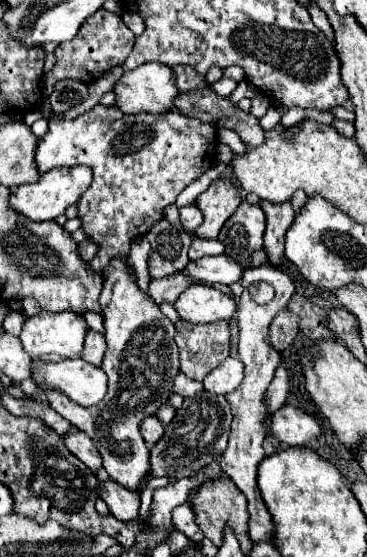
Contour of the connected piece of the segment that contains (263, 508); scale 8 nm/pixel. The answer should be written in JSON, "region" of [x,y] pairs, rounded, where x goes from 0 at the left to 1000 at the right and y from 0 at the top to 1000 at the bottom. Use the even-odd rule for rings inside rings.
{"region":[[[711,476],[700,483],[673,483],[657,497],[657,512],[668,522],[646,544],[646,551],[651,551],[646,573],[651,573],[651,645],[668,652],[668,680],[635,706],[619,709],[629,731],[635,731],[640,752],[635,752],[635,770],[624,781],[619,810],[602,817],[597,835],[613,846],[613,853],[624,853],[624,860],[668,885],[668,892],[678,899],[678,925],[684,925],[678,928],[678,964],[689,971],[744,971],[744,964],[738,964],[744,961],[744,935],[738,935],[728,907],[711,892],[711,882],[700,874],[700,838],[722,820],[717,788],[728,781],[728,767],[722,767],[728,727],[717,724],[717,716],[722,716],[728,695],[744,684],[749,666],[766,652],[760,634],[733,616],[733,583],[738,583],[744,569],[766,555],[777,555],[777,548],[787,544],[793,530],[804,526],[804,512],[798,512],[798,501],[782,490],[771,490],[771,483],[760,483],[749,476]],[[700,504],[728,504],[733,512],[744,512],[749,537],[738,544],[700,548],[695,540],[684,540],[678,512],[700,508]]]}

